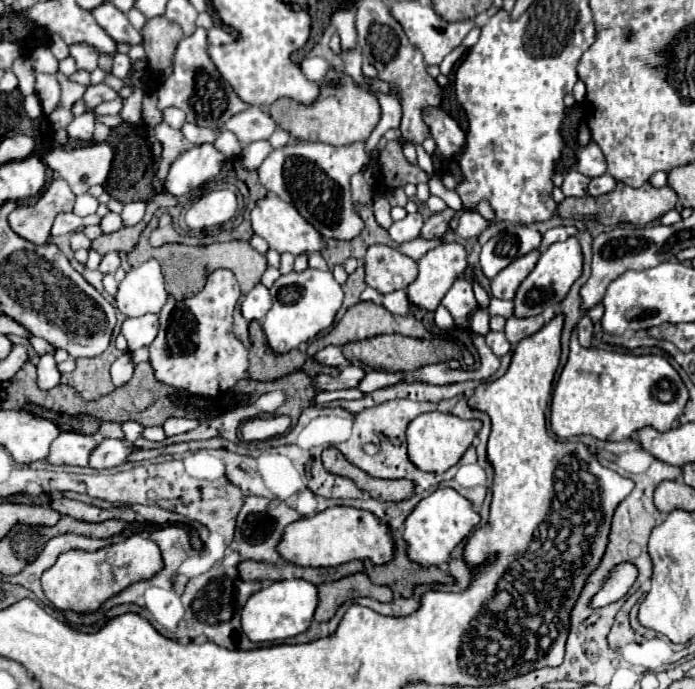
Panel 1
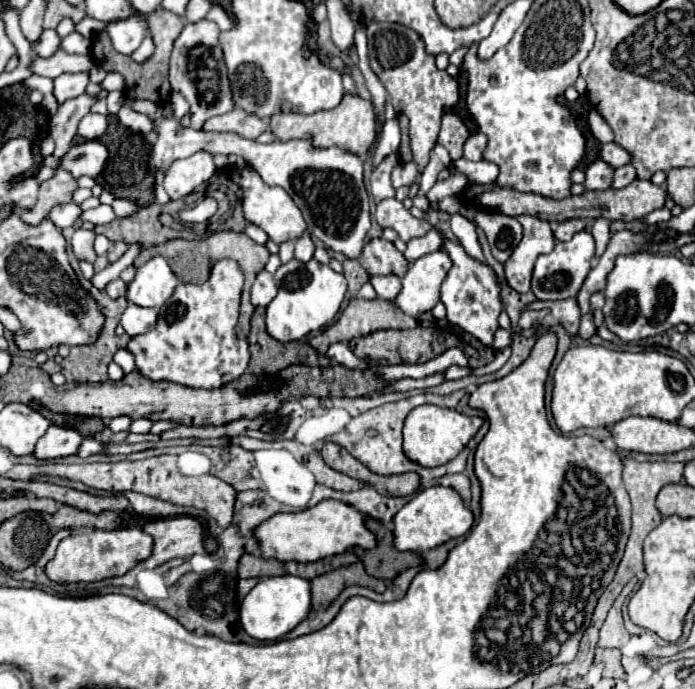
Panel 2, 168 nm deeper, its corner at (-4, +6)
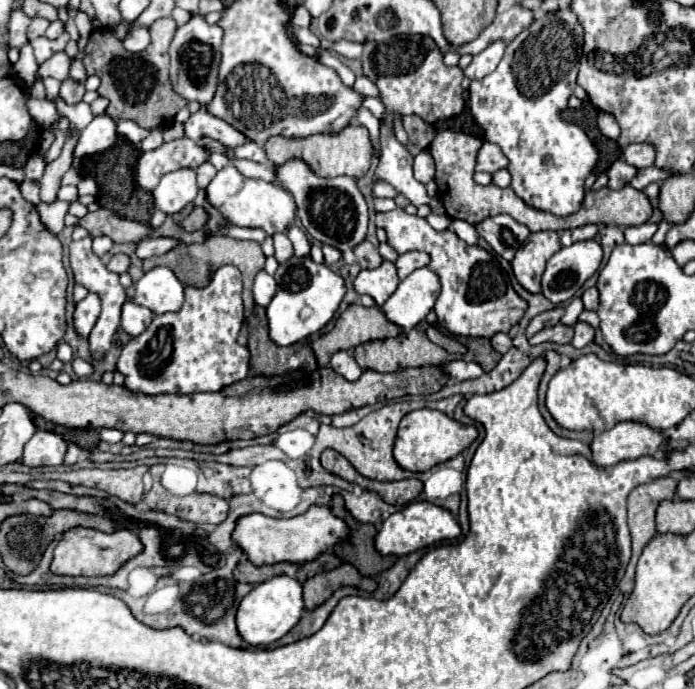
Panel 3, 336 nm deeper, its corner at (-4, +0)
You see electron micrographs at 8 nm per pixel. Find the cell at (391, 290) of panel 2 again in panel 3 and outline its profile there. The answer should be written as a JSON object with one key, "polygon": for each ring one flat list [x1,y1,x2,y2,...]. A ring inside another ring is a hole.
{"polygon":[[383,261,377,269,365,269,355,279,355,291,359,295,371,295,375,303,381,307,397,289,399,277,395,265,391,261]]}

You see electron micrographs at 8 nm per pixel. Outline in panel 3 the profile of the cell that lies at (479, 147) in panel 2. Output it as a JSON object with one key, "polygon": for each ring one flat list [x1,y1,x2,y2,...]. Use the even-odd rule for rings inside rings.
{"polygon":[[485,141,485,143,483,143,483,147,479,149,475,171,495,173,495,171,505,169,505,167,507,167,507,159,505,159,505,155,501,153,501,149,499,149,495,143]]}

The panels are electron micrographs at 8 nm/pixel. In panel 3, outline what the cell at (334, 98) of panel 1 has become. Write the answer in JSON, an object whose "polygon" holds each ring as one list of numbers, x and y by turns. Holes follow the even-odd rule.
{"polygon":[[347,125,345,129,341,129,337,133,317,133,317,135,309,135,309,137,301,137,301,139,275,135,275,137,269,137,263,147,267,151,269,161,275,165,285,163,287,159,299,157,299,159,305,159,305,163,309,163,309,167,313,167,313,171,317,171,317,175,325,175,325,177,351,175,351,177,359,179,369,171,371,155,373,155,369,131,363,125]]}

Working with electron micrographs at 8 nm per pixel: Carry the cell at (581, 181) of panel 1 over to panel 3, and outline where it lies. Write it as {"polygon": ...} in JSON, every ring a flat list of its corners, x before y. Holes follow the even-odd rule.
{"polygon":[[617,159,617,161,609,167,609,171,607,171,607,177,609,177,607,187,609,187,609,189,621,189,621,187,625,187,625,185,629,183,629,179,633,179,635,173,637,173,635,167,629,167,623,159]]}

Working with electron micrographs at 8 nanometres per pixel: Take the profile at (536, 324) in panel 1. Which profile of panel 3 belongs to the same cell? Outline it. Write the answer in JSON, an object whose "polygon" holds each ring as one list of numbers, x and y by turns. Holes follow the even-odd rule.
{"polygon":[[555,307,555,309,551,309,551,311,545,311,545,313,539,313,539,315,535,315,533,319,531,319,531,323,529,323,529,327,527,327,527,335,531,337,531,335,535,335,537,331,541,331,543,327,551,327,551,325,557,325,559,323,559,319,563,317,563,307]]}

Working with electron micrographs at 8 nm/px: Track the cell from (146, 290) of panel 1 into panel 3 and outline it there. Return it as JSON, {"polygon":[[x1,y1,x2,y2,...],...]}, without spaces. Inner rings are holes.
{"polygon":[[153,267,151,271,147,271,137,281,135,289,137,289,137,293,135,293,133,301,137,305,143,305,143,307,151,309,153,313,167,313,167,311,179,311,181,309,181,303,183,303,183,283,167,267]]}

